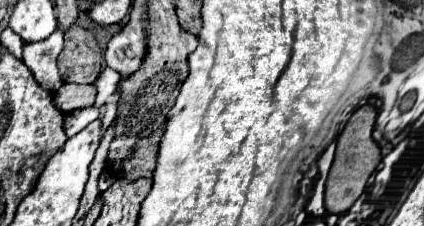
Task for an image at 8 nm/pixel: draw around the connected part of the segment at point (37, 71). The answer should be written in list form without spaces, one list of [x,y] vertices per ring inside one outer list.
[[[55,29],[45,41],[23,47],[23,61],[47,91],[57,91],[63,85],[63,79],[57,69],[57,57],[63,51],[63,31]]]

